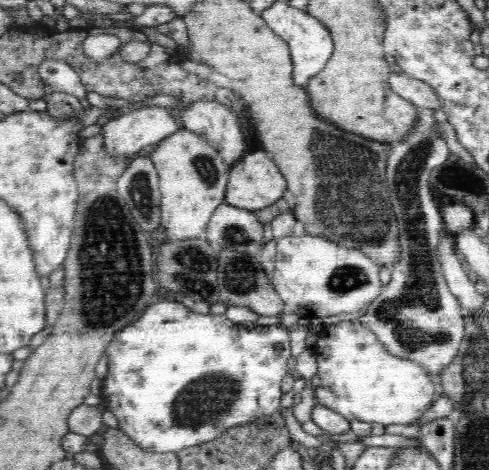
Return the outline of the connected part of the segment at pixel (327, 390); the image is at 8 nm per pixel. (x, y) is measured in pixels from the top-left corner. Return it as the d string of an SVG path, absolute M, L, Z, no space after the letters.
M359 320L328 326L311 348L318 362L316 398L322 406L339 412L349 421L411 424L434 400L433 378L412 360L384 354L380 344Z

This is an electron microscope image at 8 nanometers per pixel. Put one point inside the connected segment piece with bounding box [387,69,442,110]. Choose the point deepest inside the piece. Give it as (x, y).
(418, 92)

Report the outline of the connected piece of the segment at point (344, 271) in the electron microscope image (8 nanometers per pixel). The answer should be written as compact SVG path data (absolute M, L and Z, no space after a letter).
M297 232L277 239L277 255L275 268L272 272L272 284L278 297L286 306L286 311L300 317L316 316L326 318L334 312L358 312L362 306L365 310L373 304L373 300L382 293L382 282L378 276L380 266L368 258L362 251L340 246L320 236L306 236L306 233Z

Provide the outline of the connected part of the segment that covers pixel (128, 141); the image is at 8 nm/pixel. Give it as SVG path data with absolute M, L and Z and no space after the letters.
M164 106L136 108L117 118L112 118L103 124L102 133L104 138L102 139L102 146L107 156L128 158L130 160L145 146L158 144L180 128L180 125L178 125L178 122L176 122L176 119L174 119L174 116L170 113L169 108Z

